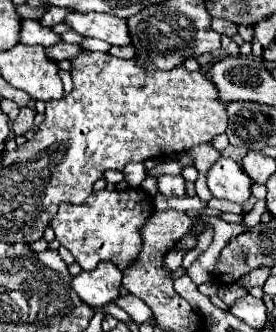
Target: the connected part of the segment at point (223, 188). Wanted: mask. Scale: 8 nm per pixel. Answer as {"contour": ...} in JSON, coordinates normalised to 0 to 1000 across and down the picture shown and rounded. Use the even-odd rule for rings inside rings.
{"contour":[[[790,476],[754,518],[754,566],[783,596],[884,614],[913,590],[913,542],[870,506],[862,488],[833,476]]]}

